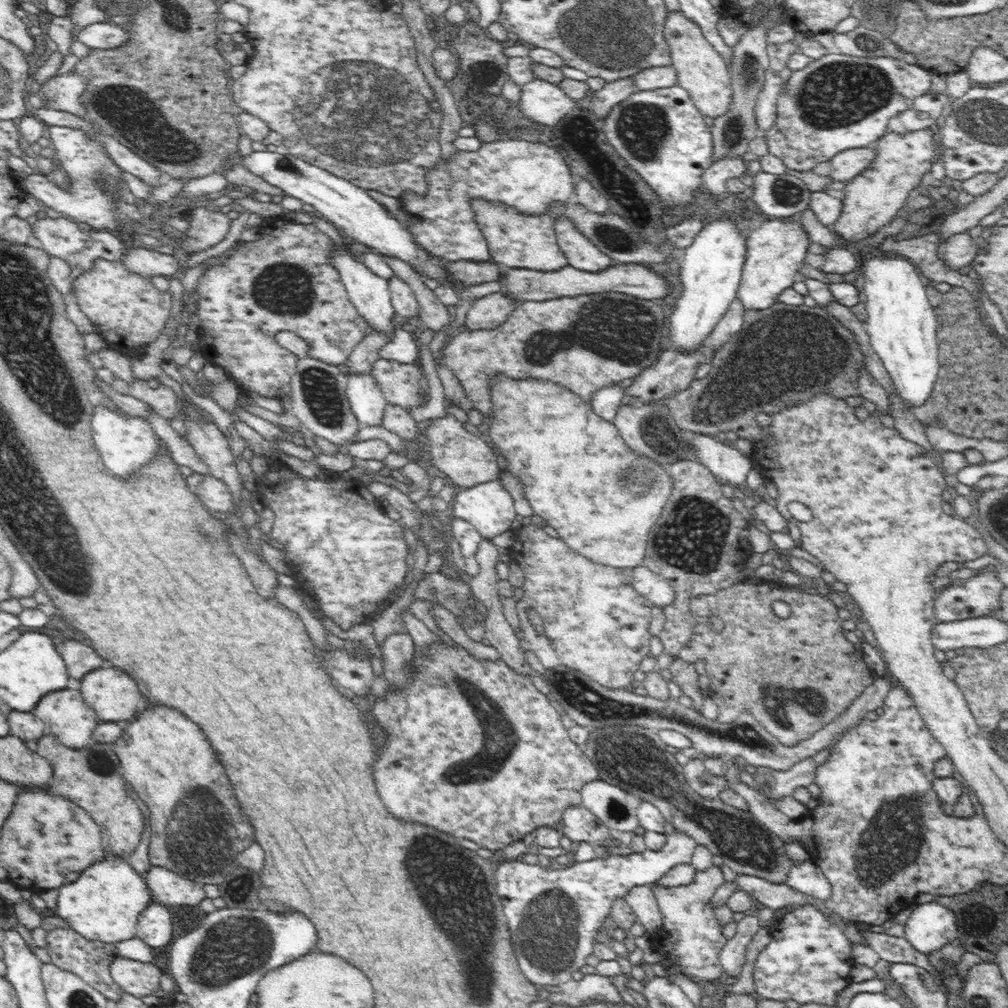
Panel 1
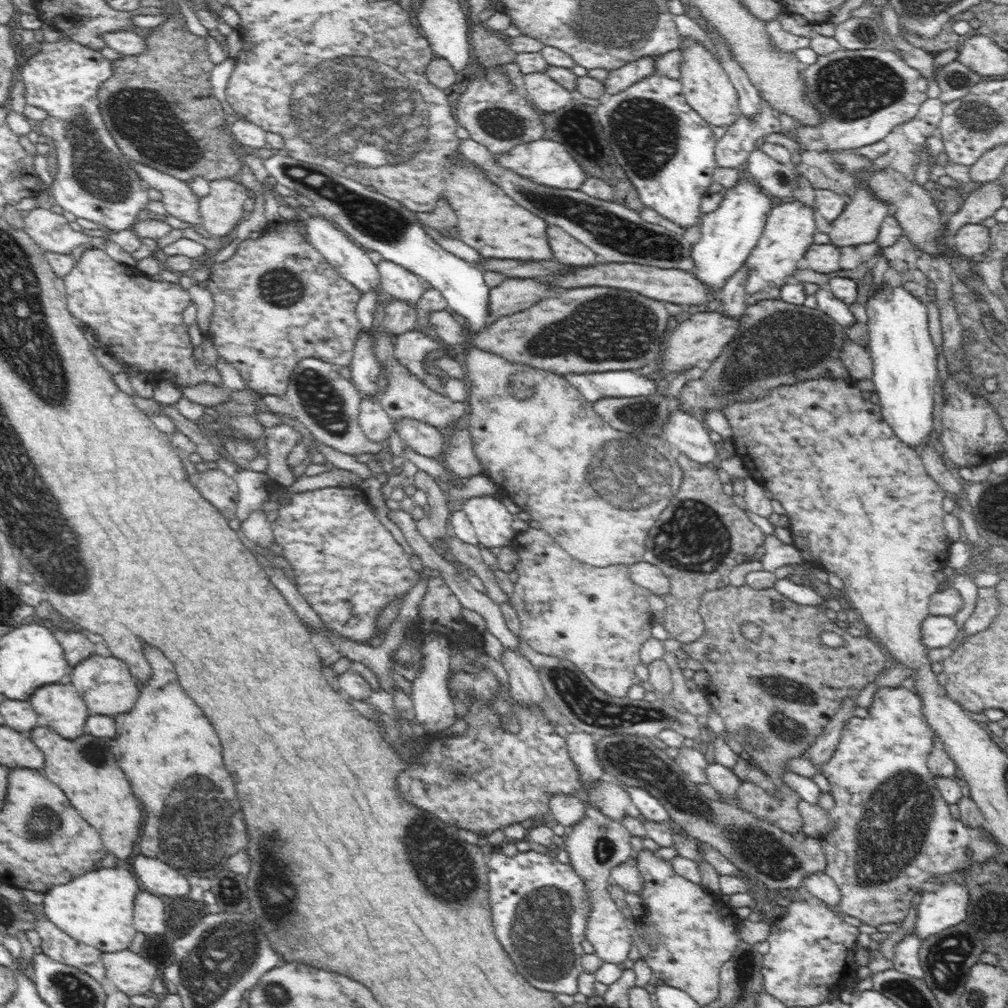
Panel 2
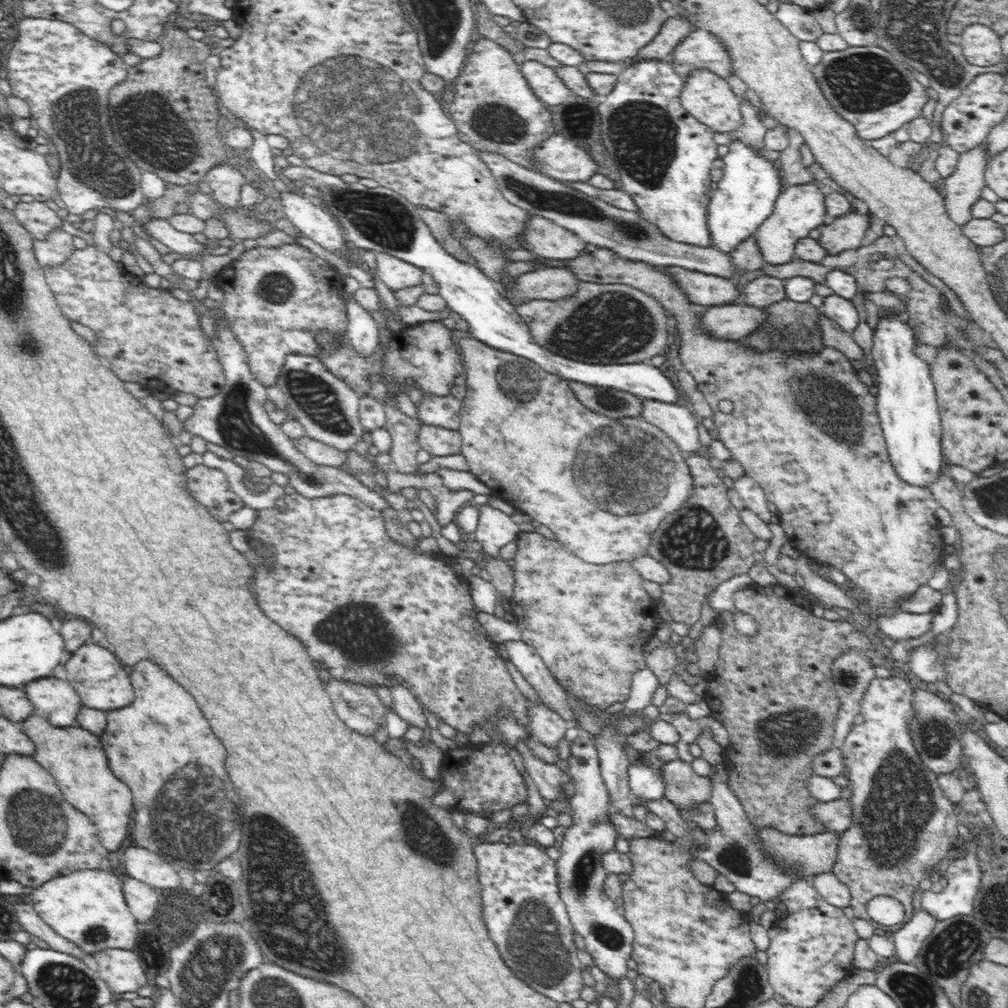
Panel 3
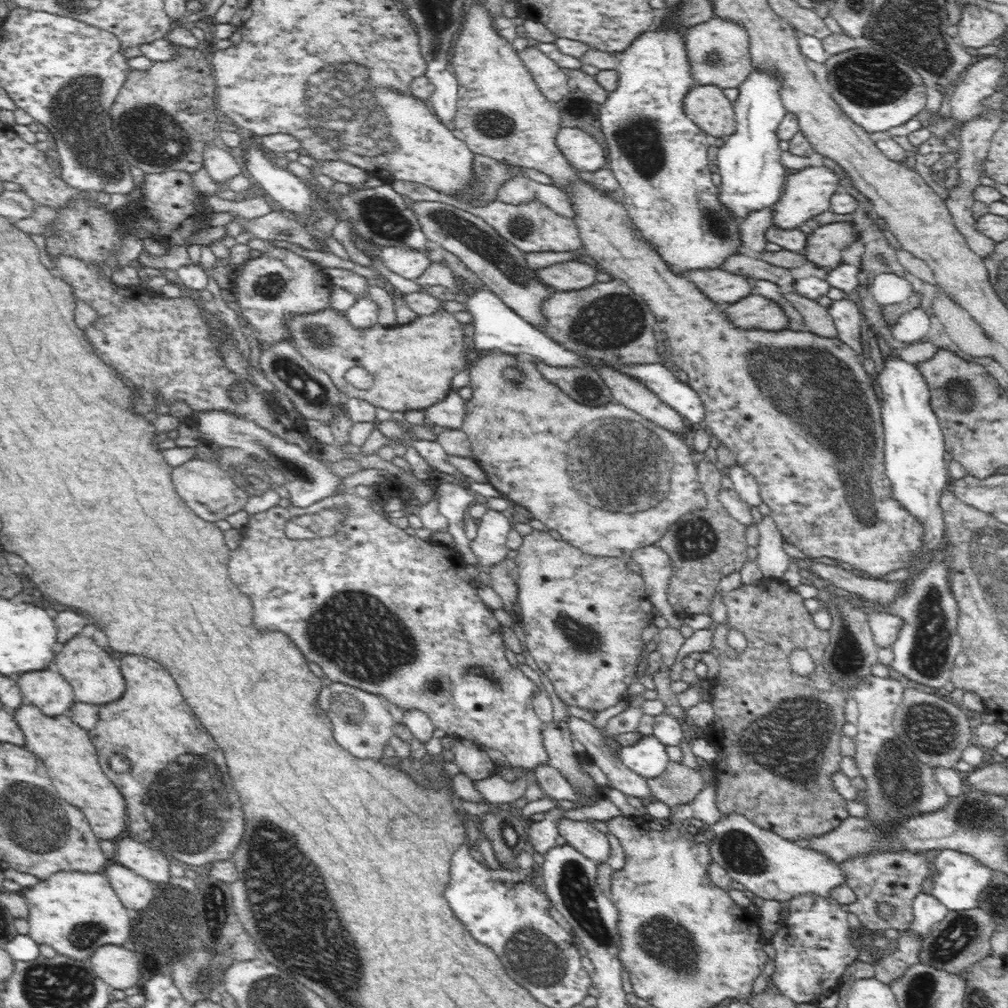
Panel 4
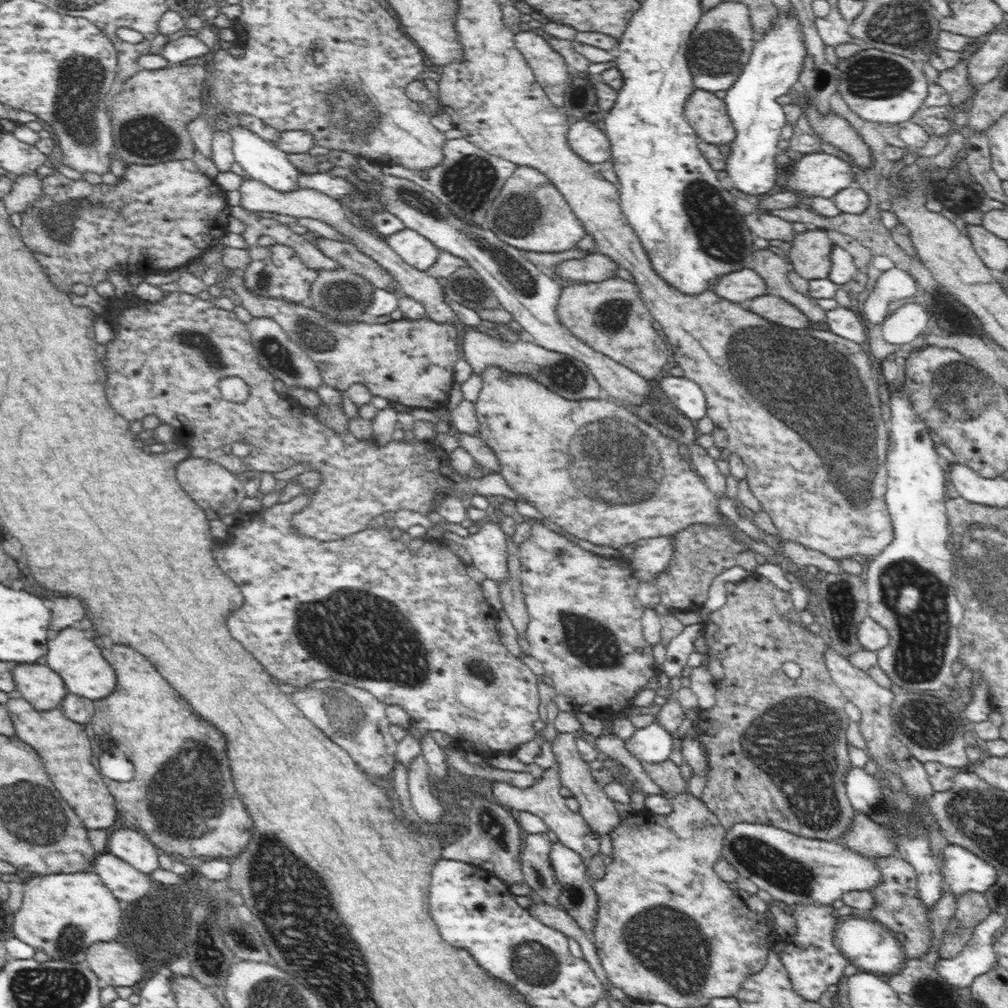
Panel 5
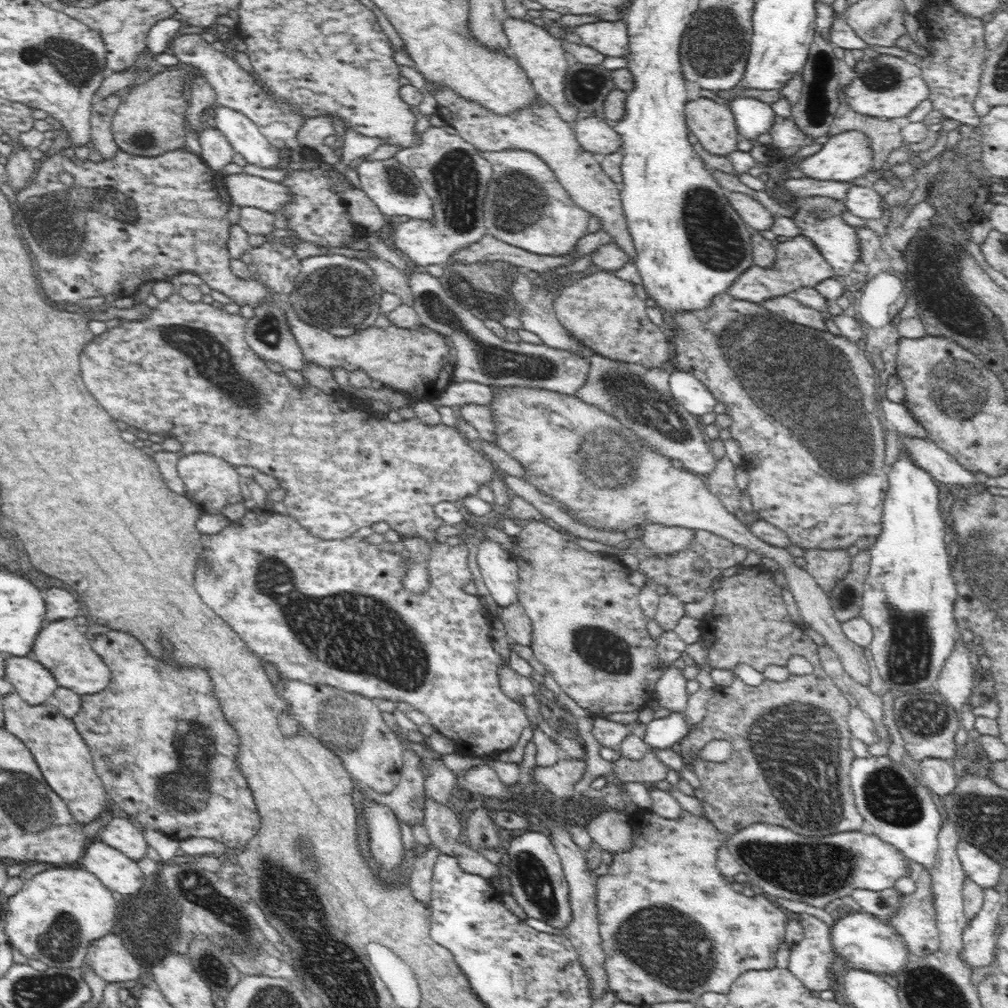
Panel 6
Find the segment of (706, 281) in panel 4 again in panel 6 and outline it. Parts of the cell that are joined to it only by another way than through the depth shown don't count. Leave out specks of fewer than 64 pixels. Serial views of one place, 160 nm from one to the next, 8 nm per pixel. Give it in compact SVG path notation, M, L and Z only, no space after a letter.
M795 236L788 242L775 243L776 262L772 268L760 268L753 265L742 272L741 276L727 289L733 298L762 304L766 300L785 296L798 288L816 287L820 282L835 278L834 270L814 247L814 243L804 236Z

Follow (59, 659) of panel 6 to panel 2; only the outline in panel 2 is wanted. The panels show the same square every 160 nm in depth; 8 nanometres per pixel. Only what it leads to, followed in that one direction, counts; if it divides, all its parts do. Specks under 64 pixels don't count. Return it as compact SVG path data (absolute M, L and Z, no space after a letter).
M94 654L81 660L73 668L67 681L76 687L90 714L94 715L114 717L115 715L130 712L136 705L140 694L138 686L136 686L136 678L132 676L129 666L114 655L101 656Z

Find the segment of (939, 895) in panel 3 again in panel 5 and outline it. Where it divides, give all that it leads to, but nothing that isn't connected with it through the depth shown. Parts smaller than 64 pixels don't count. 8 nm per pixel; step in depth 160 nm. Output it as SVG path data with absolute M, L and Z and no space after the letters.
M948 845L942 850L943 888L954 893L956 899L968 890L985 893L996 882L997 873L997 869L966 848Z

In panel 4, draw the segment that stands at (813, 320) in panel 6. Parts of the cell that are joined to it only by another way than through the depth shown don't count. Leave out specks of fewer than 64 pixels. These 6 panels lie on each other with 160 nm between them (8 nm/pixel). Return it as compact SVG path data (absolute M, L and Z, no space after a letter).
M755 293L739 302L730 303L724 313L738 329L781 331L791 328L792 321L780 303Z

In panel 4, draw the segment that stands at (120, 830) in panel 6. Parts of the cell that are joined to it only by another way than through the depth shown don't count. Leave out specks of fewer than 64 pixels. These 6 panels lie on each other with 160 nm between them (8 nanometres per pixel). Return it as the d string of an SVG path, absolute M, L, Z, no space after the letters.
M124 839L115 852L114 862L130 868L150 882L166 882L171 877L170 863L164 852L152 850L140 842Z

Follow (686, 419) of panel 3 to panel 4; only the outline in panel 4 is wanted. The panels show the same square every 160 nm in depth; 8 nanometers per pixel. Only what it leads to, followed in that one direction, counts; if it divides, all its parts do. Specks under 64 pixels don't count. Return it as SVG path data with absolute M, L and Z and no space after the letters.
M598 366L594 370L610 389L614 402L634 410L647 421L672 431L678 437L688 432L690 424L684 422L685 418L638 379L611 366Z

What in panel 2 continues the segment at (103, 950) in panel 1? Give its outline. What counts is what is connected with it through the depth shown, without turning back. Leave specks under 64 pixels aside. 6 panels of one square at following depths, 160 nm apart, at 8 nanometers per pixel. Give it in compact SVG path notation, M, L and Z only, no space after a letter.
M38 916L35 922L36 932L42 939L43 953L55 961L76 967L87 972L98 983L106 980L106 969L101 956L102 951L82 944L60 930L46 916Z

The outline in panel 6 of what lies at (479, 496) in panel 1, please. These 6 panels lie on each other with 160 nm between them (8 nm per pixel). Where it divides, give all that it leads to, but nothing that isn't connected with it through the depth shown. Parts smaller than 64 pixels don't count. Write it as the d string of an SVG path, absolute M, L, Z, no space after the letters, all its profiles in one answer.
M485 537L480 539L474 555L485 585L497 604L506 607L519 600L518 565L512 560L510 552L502 549L498 542Z

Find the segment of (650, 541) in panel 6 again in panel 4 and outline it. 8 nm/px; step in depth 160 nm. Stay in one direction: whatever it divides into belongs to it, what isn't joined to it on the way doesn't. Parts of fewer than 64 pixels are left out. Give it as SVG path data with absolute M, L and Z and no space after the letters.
M657 544L637 548L630 553L630 558L640 566L643 578L643 593L649 596L652 606L658 608L659 614L664 616L677 629L682 622L674 620L678 612L667 601L667 588L672 576L671 560L664 549Z

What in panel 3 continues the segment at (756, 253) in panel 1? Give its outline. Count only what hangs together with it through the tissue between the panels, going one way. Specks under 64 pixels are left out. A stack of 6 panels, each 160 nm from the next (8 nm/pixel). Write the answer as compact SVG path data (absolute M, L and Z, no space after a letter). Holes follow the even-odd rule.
M814 181L803 185L790 185L778 195L774 211L755 232L757 248L762 252L766 264L777 267L792 262L798 240L808 237L811 230L823 225L824 217L827 215L824 198L824 194ZM765 274L741 288L742 295L740 298L742 303L746 303L746 305L764 308L787 299L784 284L781 279Z

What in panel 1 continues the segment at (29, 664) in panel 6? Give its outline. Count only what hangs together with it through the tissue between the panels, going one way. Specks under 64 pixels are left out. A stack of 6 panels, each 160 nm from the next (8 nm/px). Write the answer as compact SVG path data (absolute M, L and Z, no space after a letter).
M68 688L46 694L38 706L34 708L33 714L46 724L45 735L56 736L62 744L72 749L88 747L92 742L94 730L98 728L100 723L98 716L86 704L81 693L78 690Z

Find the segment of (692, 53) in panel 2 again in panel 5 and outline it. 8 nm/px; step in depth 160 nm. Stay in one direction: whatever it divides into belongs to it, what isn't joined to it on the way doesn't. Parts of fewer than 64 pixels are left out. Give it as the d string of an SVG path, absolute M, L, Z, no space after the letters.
M696 89L685 102L685 119L700 140L708 144L730 144L737 135L724 99L708 90Z

